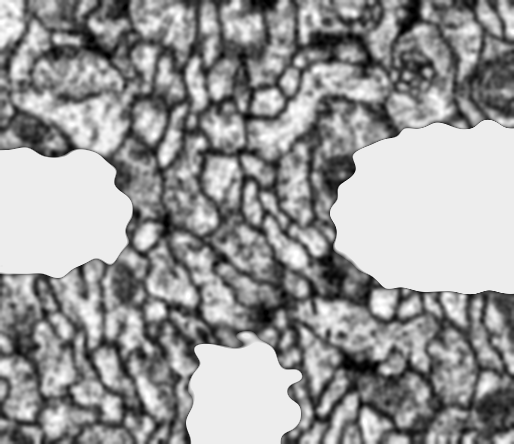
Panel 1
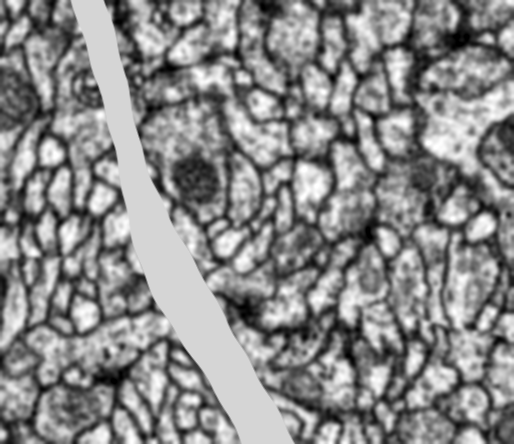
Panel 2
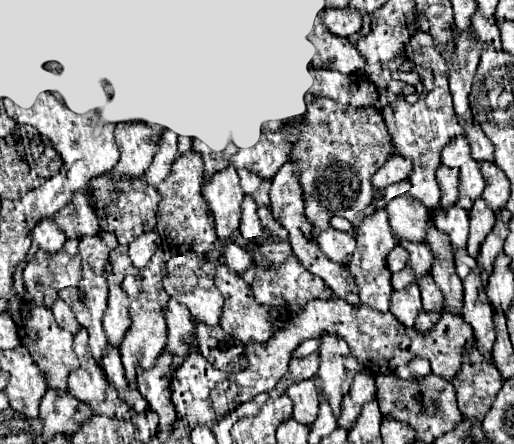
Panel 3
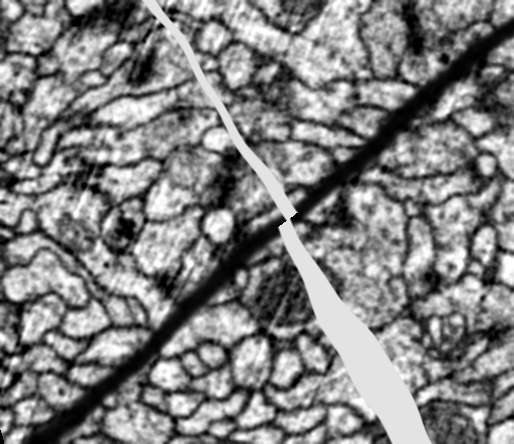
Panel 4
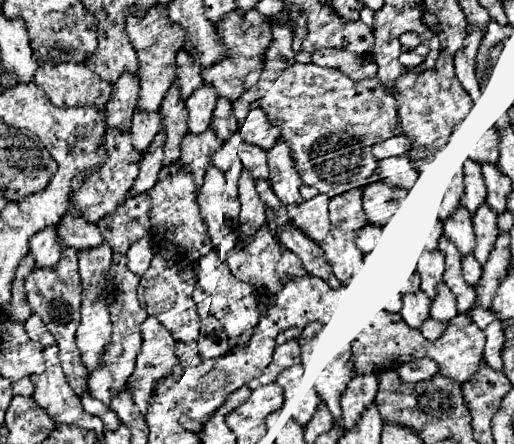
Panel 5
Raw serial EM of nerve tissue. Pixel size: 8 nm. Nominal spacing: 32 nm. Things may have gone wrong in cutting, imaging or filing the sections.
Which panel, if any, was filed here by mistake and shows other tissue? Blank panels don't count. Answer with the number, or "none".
none

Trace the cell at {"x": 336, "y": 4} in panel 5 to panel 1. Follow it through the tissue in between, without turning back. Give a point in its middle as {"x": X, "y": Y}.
{"x": 351, "y": 6}

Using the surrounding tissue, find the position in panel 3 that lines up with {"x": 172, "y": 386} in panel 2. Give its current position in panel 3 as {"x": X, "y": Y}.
{"x": 318, "y": 377}

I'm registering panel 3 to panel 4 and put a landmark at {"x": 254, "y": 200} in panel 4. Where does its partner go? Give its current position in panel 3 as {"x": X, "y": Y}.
{"x": 202, "y": 229}

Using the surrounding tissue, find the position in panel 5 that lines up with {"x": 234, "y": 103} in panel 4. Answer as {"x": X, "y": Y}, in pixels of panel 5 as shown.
{"x": 112, "y": 238}

